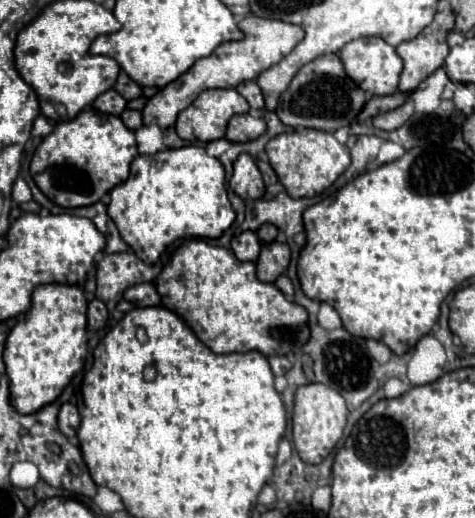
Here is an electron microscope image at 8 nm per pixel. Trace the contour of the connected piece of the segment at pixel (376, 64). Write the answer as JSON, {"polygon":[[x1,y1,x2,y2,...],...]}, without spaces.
{"polygon":[[369,36,369,38,353,40,339,50,339,58,341,58,349,78,355,80,365,92,375,94,375,96,387,96,387,94,397,92,399,78,401,78,401,72,403,72,403,60,399,58,395,46,387,44,383,38]]}

